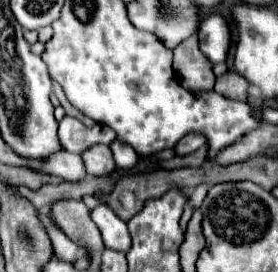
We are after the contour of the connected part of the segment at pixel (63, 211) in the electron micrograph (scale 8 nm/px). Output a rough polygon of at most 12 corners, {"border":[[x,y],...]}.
{"border":[[82,201],[52,205],[60,229],[98,255],[104,251],[100,229]]}

